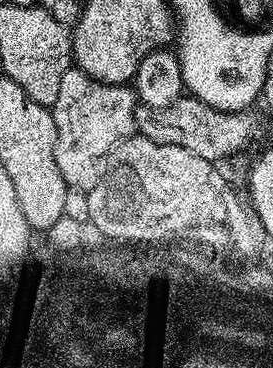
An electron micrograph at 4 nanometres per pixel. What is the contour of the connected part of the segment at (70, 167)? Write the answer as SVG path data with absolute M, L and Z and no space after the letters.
M76 69L63 73L59 97L55 97L51 110L55 121L55 165L59 165L60 179L68 187L88 193L100 181L109 152L134 134L138 106L132 86L101 83Z

